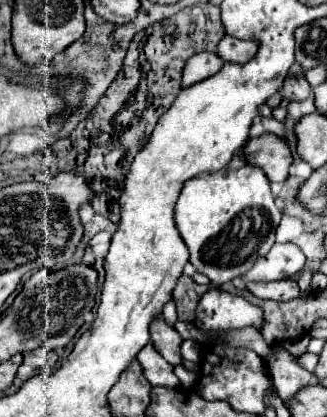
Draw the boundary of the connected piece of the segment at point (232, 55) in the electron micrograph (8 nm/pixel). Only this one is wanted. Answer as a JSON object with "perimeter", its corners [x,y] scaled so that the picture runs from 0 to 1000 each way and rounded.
{"perimeter":[[[688,84],[670,98],[664,127],[688,146],[719,146],[719,151],[755,151],[780,137],[792,103],[780,94],[725,94],[706,84]]]}

